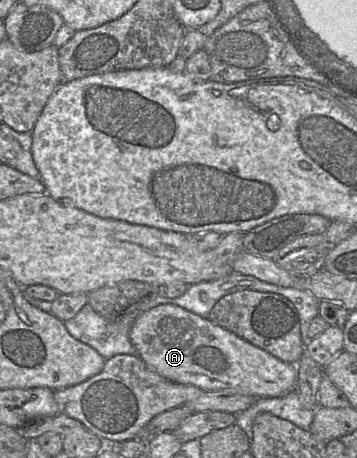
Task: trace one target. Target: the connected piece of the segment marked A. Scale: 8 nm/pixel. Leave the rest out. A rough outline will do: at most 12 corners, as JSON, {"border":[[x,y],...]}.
{"border":[[177,305],[129,339],[161,377],[204,391],[283,397],[285,363]]}

